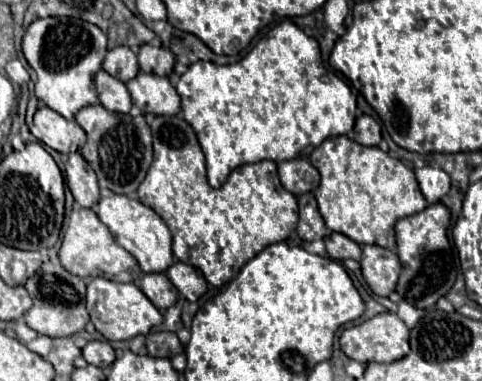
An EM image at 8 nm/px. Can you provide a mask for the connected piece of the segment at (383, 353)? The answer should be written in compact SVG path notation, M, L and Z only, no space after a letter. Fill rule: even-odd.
M379 313L359 325L353 325L345 329L339 337L341 351L359 363L393 363L397 359L403 359L409 353L409 329L407 325L395 315L395 313Z

